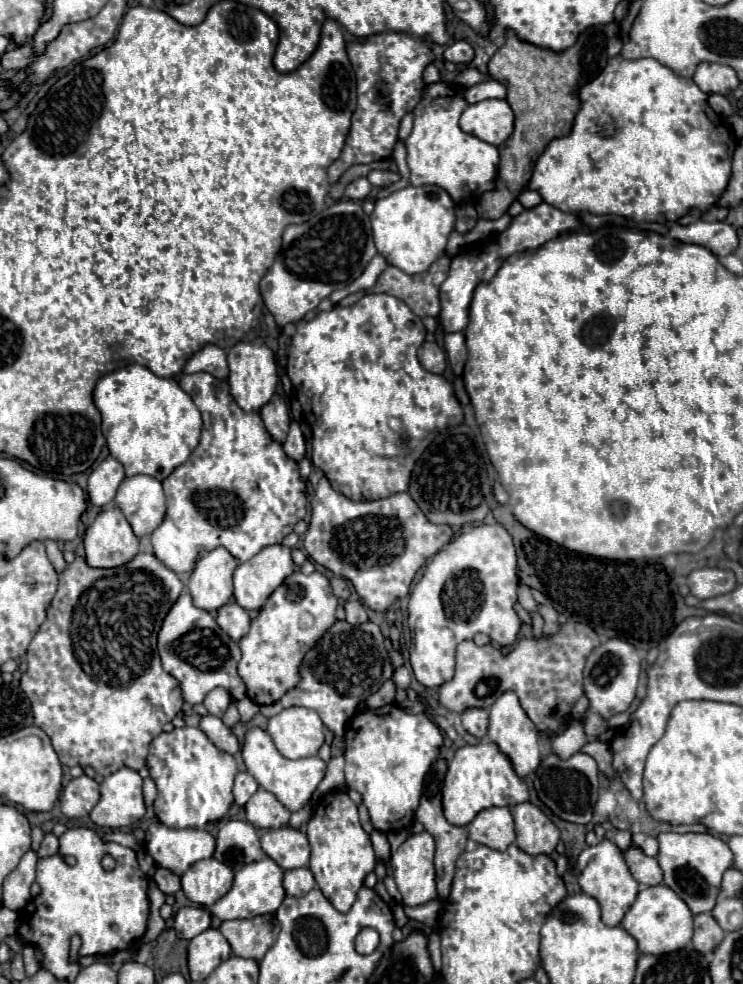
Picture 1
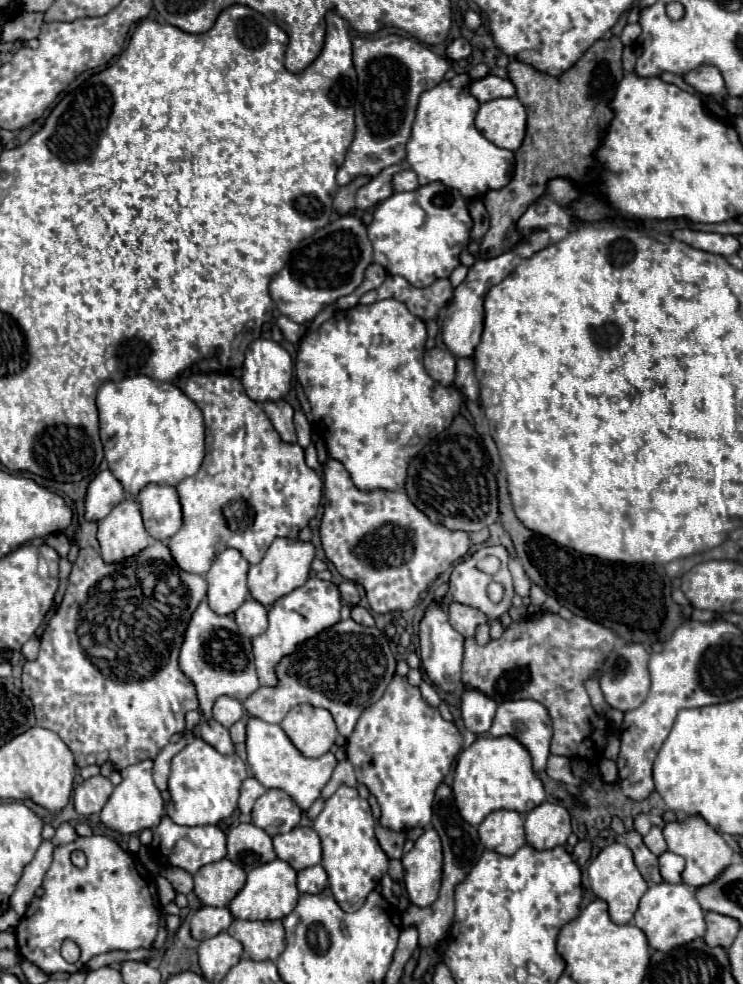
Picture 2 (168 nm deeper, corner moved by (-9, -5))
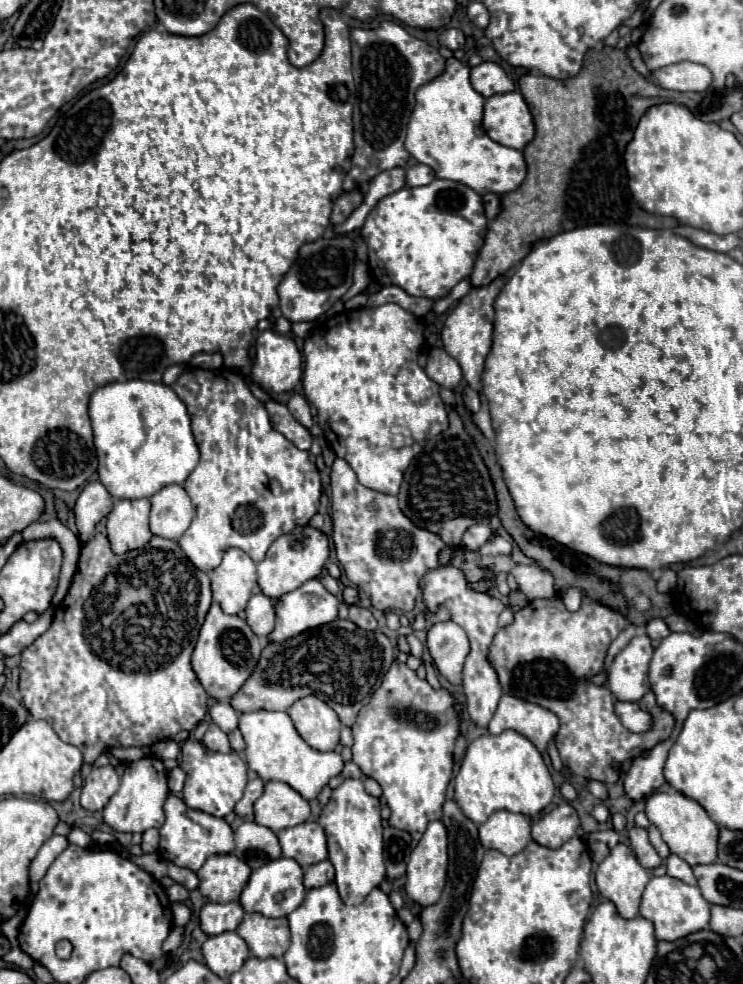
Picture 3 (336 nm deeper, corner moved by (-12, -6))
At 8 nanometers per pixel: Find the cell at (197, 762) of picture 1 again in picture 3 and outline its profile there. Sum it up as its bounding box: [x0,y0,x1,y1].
[180,738,248,818]

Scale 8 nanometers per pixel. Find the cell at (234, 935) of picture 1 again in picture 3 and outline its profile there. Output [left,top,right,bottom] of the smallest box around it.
[236,914,290,958]

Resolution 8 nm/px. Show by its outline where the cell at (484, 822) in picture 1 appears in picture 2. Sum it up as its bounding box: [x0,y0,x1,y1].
[479,811,525,855]

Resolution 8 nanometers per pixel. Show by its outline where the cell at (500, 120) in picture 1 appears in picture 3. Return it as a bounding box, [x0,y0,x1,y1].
[482,90,534,150]

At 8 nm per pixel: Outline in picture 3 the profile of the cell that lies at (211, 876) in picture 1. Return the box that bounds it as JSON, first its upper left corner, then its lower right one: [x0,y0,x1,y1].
[196,854,250,902]

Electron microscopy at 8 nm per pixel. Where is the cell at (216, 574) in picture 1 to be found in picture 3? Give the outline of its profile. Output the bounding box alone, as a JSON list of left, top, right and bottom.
[212,550,256,614]

